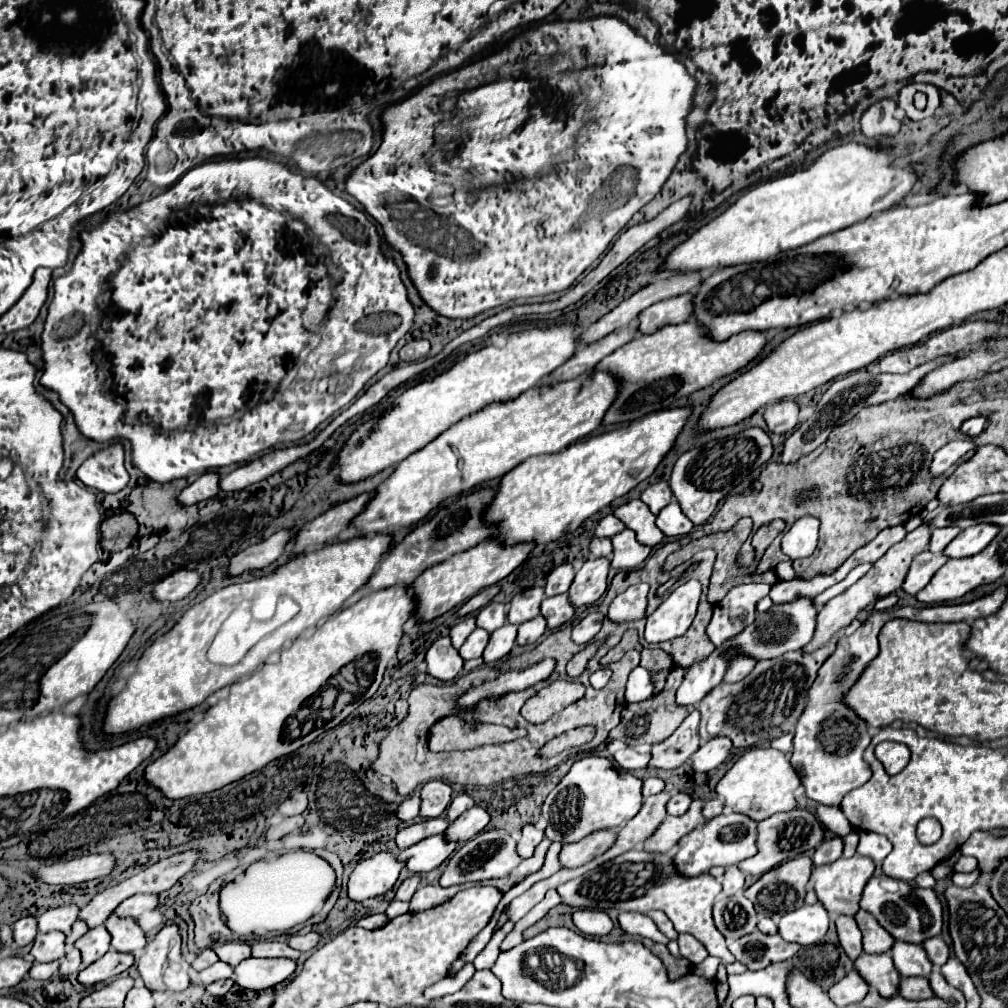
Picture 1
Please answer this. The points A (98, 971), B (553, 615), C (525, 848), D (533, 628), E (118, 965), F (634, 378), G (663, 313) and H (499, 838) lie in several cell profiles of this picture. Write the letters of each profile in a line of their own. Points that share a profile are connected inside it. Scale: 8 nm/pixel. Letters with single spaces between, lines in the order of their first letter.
A E
B
C
D
F
G
H

